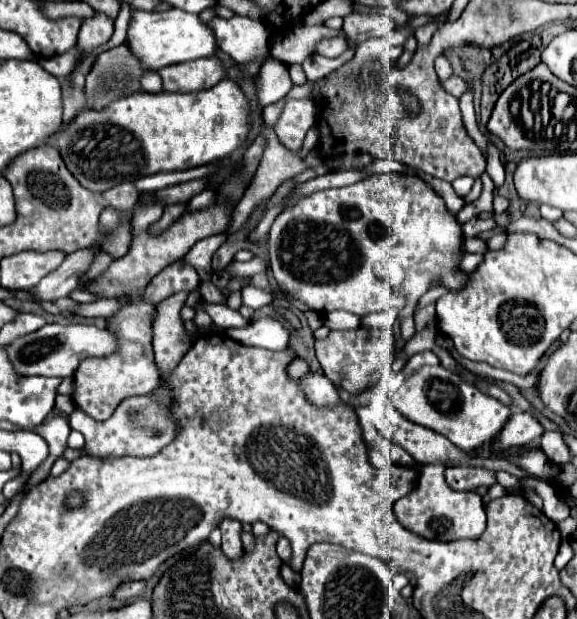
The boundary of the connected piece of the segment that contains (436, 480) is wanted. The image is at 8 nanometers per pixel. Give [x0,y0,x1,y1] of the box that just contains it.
[395,463,487,541]

